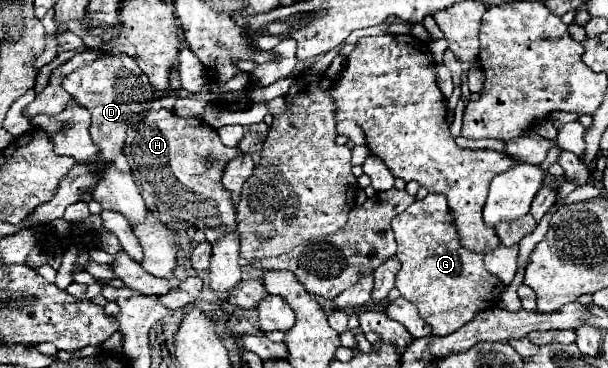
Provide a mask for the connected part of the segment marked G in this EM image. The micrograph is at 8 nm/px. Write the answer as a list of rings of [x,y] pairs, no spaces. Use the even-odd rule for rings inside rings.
[[[429,194],[425,200],[413,202],[405,212],[393,218],[391,228],[401,262],[395,286],[405,300],[417,306],[419,316],[433,334],[447,336],[473,320],[477,312],[497,306],[505,284],[485,270],[481,252],[469,252],[461,246],[445,196]]]

